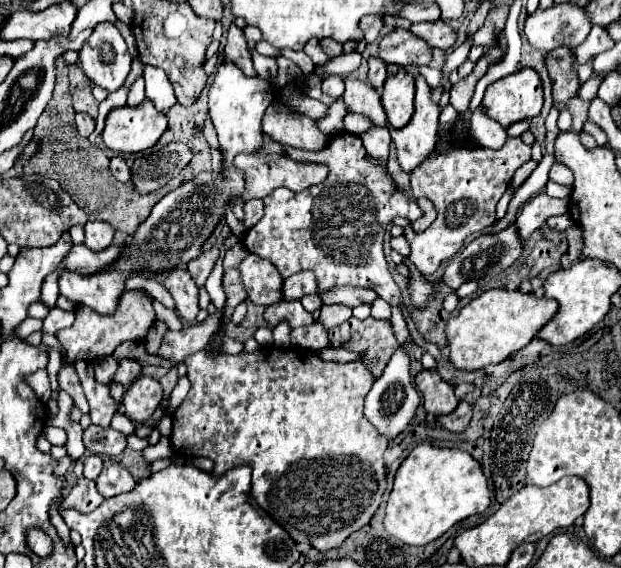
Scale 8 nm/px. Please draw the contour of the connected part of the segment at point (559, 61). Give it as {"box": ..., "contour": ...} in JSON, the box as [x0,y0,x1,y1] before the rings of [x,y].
{"box":[546,47,580,103],"contour":[[[558,47],[552,53],[548,53],[546,67],[552,77],[552,93],[556,103],[568,103],[570,99],[578,97],[580,79],[574,69],[570,47]]]}

